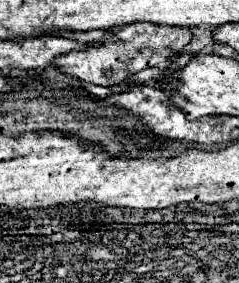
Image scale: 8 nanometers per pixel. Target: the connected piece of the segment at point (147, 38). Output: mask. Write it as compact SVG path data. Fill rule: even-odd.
M136 22L130 26L124 26L116 36L106 36L100 40L98 46L92 46L88 50L72 50L70 54L58 56L54 64L66 72L72 74L84 82L100 84L100 86L116 86L122 80L126 80L130 74L140 72L144 68L168 66L168 58L178 54L188 42L192 32L188 28L178 26L156 26L150 22Z

